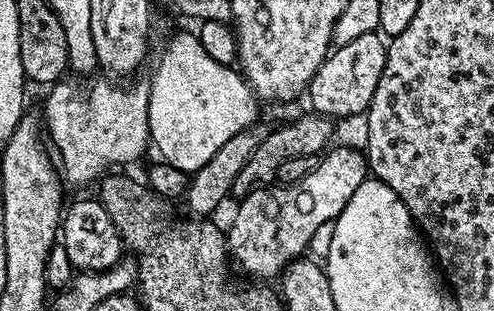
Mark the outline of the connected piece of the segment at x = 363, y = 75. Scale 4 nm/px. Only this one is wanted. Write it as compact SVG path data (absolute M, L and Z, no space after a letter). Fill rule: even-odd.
M373 31L364 33L364 37L356 37L356 41L348 41L348 45L334 47L310 82L308 96L314 106L311 108L331 121L350 119L369 111L376 85L380 85L384 73L387 46L387 40L378 31Z

